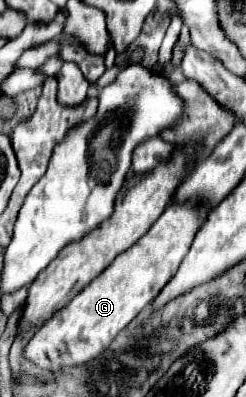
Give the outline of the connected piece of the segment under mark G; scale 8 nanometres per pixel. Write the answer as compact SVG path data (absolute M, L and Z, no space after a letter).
M179 204L179 206L167 206L165 212L157 218L157 222L149 228L145 236L141 236L129 250L121 252L111 266L107 266L91 284L87 284L63 310L59 310L51 320L47 320L35 334L33 338L25 344L23 348L23 358L29 360L33 366L41 370L63 370L63 368L73 368L73 366L83 366L85 362L97 358L107 346L113 342L113 338L147 306L151 300L159 294L159 290L171 280L175 270L179 268L181 260L185 258L191 240L195 236L195 230L203 224L203 218L207 216L209 208L201 206L195 208L191 204Z

